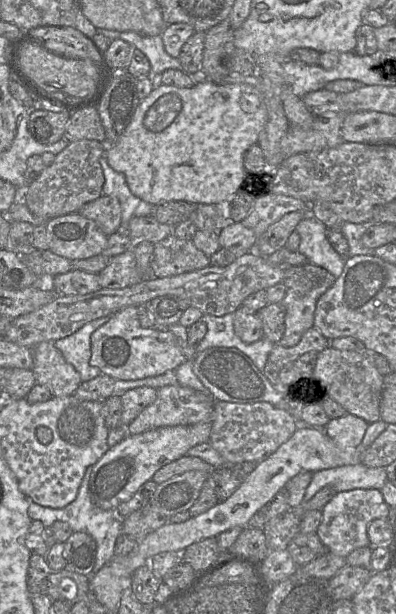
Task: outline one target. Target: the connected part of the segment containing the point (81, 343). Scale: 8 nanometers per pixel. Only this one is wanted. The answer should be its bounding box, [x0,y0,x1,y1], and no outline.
[54,316,110,382]

